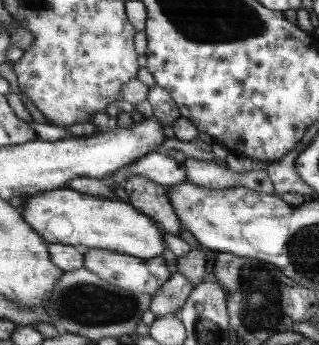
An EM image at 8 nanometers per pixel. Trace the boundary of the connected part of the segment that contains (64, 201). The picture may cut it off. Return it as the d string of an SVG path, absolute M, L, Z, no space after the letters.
M61 187L26 196L23 218L48 243L73 245L74 247L107 249L147 261L165 252L163 229L155 219L135 209L131 203L113 198L82 194L79 191Z

